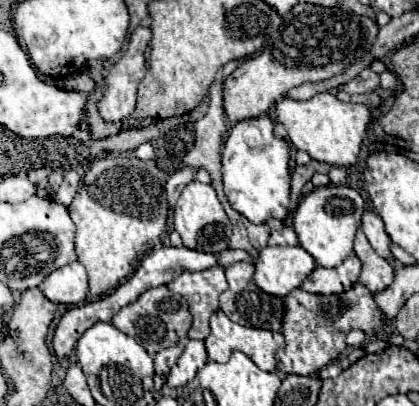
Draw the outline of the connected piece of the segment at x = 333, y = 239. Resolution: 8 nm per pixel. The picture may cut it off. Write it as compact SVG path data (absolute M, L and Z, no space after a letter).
M345 185L317 187L297 205L293 229L301 241L301 247L311 253L321 267L339 267L353 253L353 239L361 227L363 211L365 201L355 189Z

